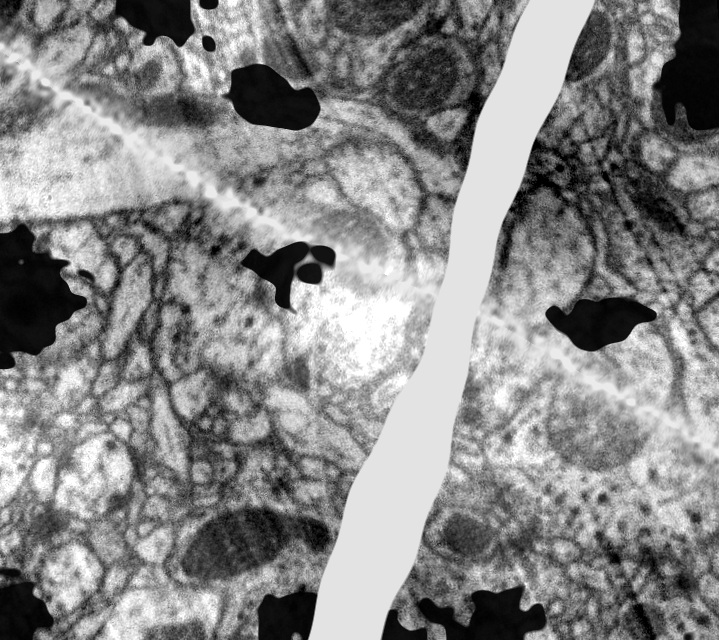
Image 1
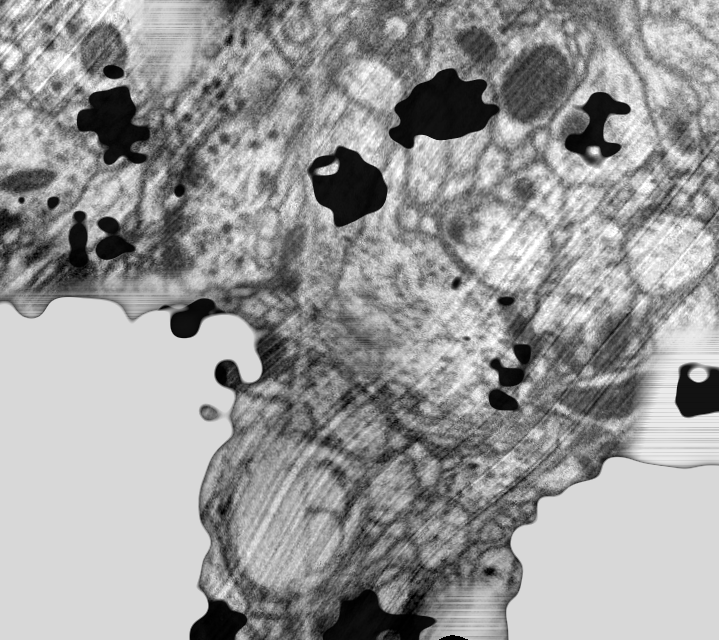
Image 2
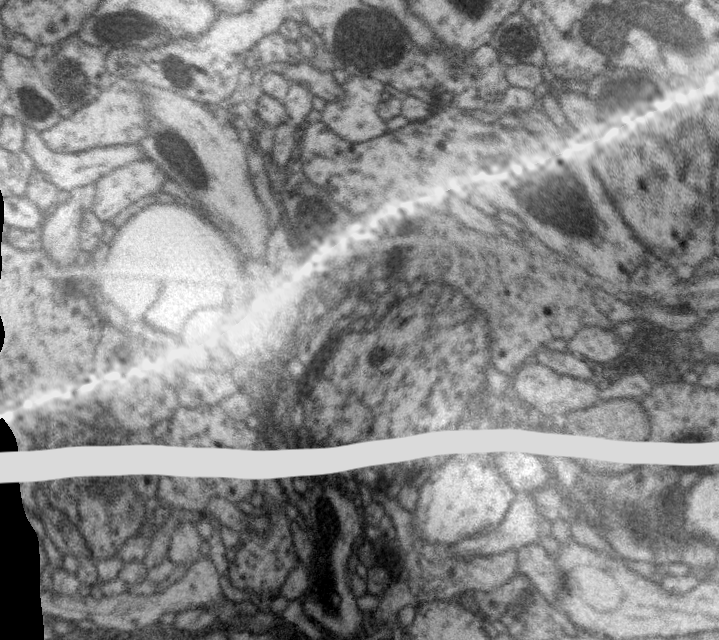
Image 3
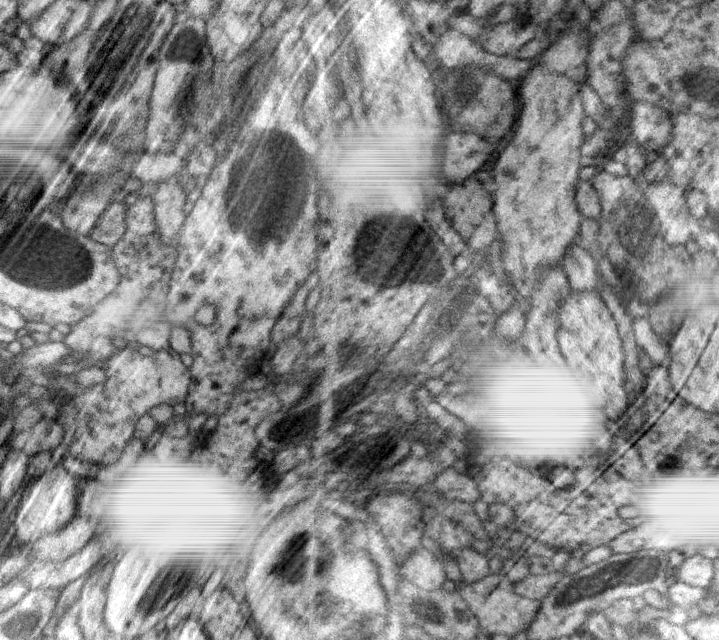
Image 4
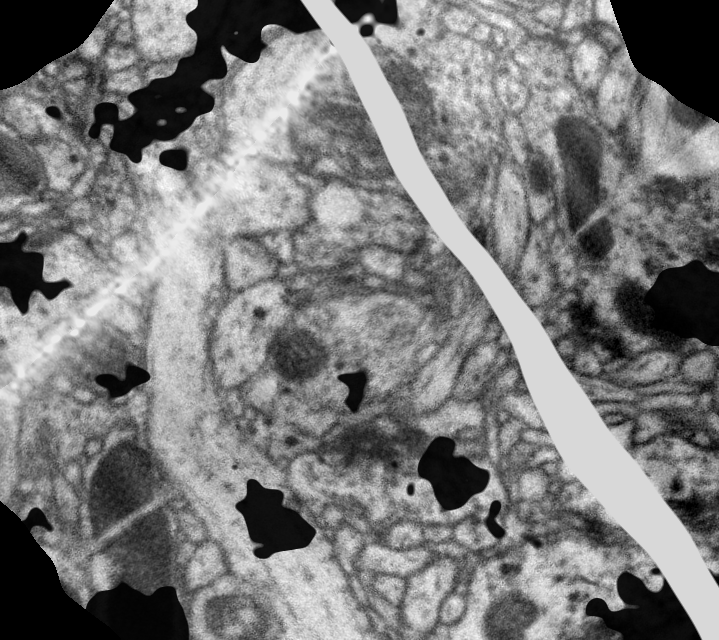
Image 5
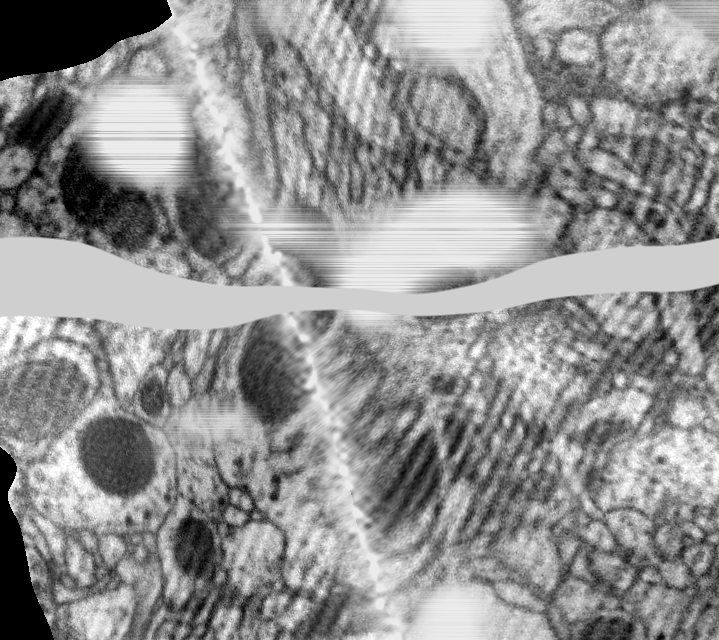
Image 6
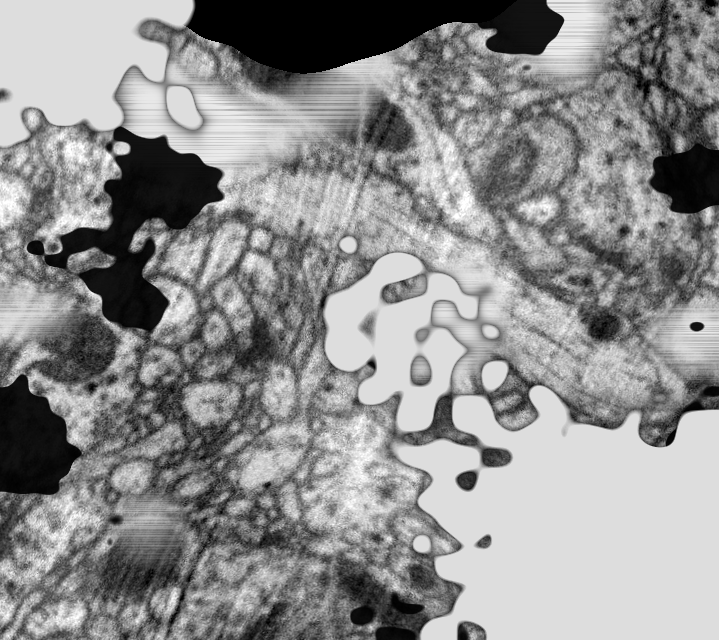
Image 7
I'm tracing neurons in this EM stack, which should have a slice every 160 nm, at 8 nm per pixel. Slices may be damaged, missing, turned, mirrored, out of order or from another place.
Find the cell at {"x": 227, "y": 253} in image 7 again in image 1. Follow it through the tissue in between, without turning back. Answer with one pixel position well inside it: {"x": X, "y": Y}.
{"x": 129, "y": 299}

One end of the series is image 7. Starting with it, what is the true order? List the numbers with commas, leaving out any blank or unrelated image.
7, 5, 1, 4, 6, 3, 2

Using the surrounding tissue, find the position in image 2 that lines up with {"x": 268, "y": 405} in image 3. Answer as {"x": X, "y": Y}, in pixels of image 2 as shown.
{"x": 453, "y": 428}

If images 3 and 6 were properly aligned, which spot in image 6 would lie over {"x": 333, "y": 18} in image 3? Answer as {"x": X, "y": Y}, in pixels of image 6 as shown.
{"x": 185, "y": 597}

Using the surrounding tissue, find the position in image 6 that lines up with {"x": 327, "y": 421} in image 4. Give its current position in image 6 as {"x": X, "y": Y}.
{"x": 447, "y": 459}

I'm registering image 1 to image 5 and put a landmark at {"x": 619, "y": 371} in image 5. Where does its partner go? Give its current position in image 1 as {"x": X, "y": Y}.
{"x": 194, "y": 493}

